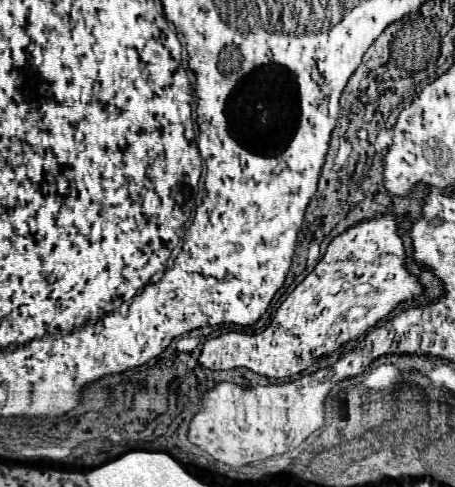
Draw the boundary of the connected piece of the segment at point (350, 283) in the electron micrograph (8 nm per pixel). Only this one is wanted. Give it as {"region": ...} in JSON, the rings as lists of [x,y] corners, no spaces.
{"region":[[[382,214],[372,220],[362,220],[350,226],[346,232],[338,234],[326,248],[324,258],[316,264],[316,268],[294,288],[294,292],[280,304],[276,316],[270,326],[260,334],[238,334],[228,332],[218,338],[210,338],[204,342],[200,364],[210,370],[232,370],[232,368],[250,368],[256,374],[268,378],[292,378],[308,370],[318,358],[338,350],[362,336],[368,328],[372,328],[378,320],[386,318],[398,304],[416,300],[422,296],[424,286],[420,284],[416,274],[410,274],[406,268],[406,252],[402,246],[402,238],[398,236],[398,222],[404,216]]]}

